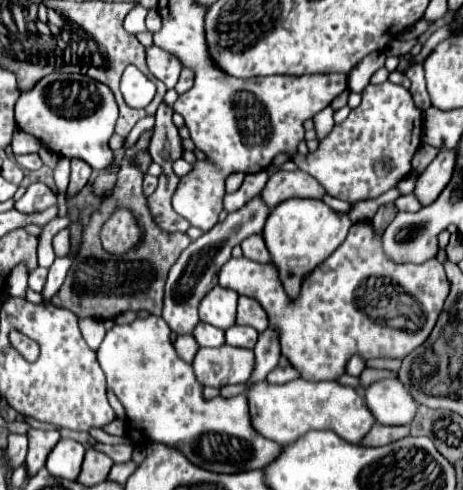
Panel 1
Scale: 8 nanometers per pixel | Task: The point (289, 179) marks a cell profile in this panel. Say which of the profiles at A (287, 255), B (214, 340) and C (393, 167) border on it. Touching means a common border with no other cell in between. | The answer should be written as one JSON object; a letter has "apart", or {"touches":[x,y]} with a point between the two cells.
{"A":{"touches":[295,197]},"B":"apart","C":{"touches":[314,178]}}

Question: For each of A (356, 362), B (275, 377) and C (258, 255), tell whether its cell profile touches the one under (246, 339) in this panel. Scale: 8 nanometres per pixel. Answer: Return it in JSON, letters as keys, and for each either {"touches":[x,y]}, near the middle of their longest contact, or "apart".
{"A":"apart","B":"apart","C":"apart"}

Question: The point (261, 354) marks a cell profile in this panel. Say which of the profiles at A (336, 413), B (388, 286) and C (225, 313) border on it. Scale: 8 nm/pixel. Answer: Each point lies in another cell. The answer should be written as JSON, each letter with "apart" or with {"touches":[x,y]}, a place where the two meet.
{"A":{"touches":[256,383]},"B":{"touches":[279,338]},"C":"apart"}

